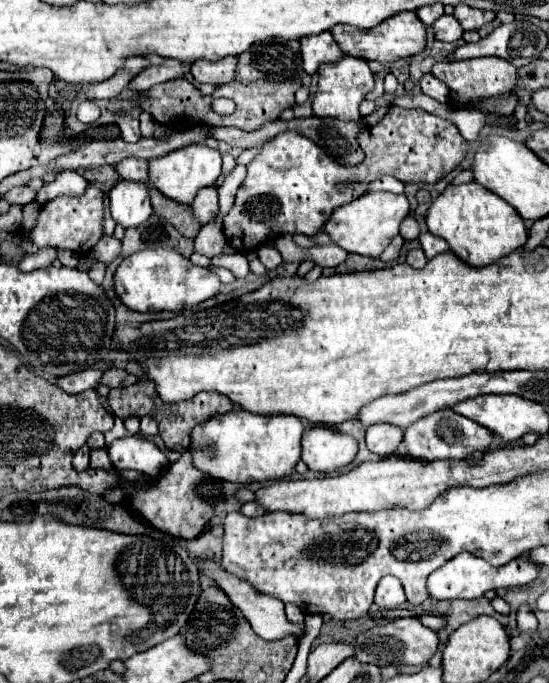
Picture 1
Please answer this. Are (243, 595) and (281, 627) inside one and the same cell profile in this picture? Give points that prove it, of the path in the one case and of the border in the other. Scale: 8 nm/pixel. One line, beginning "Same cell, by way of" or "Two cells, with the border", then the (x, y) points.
Same cell, by way of (268, 619)

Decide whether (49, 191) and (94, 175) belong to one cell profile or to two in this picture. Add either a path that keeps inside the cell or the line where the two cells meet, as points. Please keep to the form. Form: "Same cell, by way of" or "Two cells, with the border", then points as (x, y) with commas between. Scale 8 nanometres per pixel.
Two cells, with the border (79, 171), (79, 173), (83, 174), (84, 178), (86, 180), (89, 180), (91, 183)

